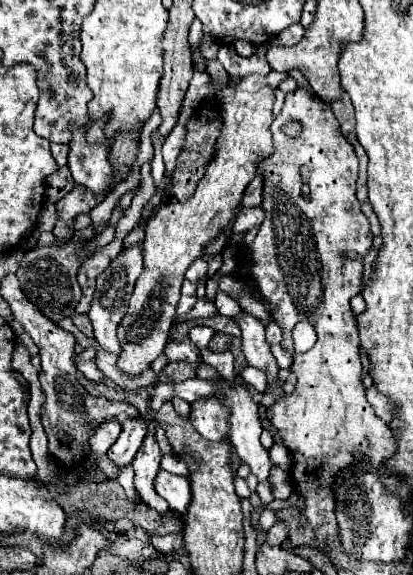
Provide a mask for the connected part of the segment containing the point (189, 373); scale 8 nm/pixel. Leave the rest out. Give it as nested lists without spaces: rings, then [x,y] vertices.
[[[168,362],[162,370],[164,376],[172,378],[172,380],[188,380],[188,378],[196,378],[196,368],[198,364],[188,364],[188,362]]]

